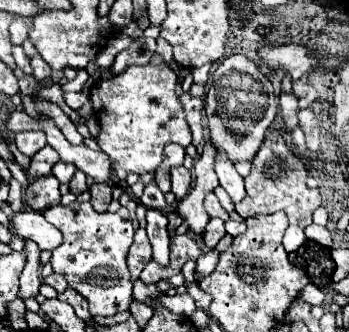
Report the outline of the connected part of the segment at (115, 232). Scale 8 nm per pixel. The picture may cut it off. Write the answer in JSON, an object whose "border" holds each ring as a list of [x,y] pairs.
{"border":[[[74,201],[72,205],[64,207],[64,205],[52,205],[42,213],[56,229],[60,229],[64,241],[60,247],[56,247],[52,251],[50,257],[50,265],[54,267],[54,273],[60,273],[66,277],[68,285],[72,289],[76,289],[80,295],[86,297],[86,301],[90,303],[90,315],[116,315],[124,309],[130,307],[132,303],[132,281],[130,281],[130,273],[126,267],[126,253],[132,245],[134,239],[134,229],[132,229],[132,219],[126,207],[120,207],[118,213],[98,213],[92,209],[90,203],[78,203]]]}

